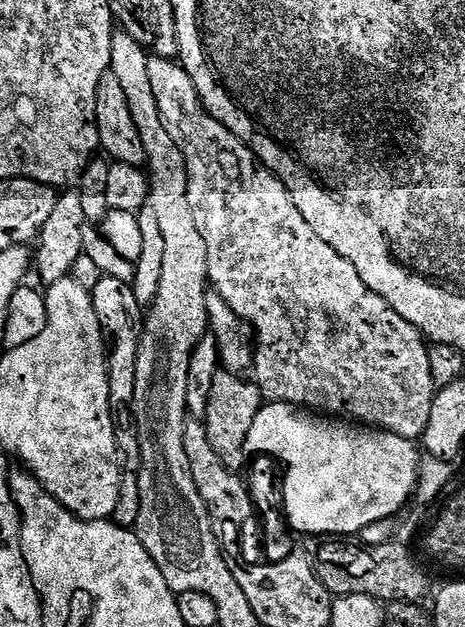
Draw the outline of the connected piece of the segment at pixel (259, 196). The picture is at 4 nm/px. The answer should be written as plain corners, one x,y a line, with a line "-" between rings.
150,57
147,74
151,81
151,90
155,94
155,102
159,106
159,114
163,126
171,134
177,144
177,149
183,154
187,174
189,175
189,205
191,214
195,218
195,226
199,226
199,234
203,234
203,242
209,251
209,279
216,295
223,297
227,306
239,314
253,330
255,337
255,383
261,389
261,395
266,401
275,404
291,404
305,410
316,410
321,414
328,414
333,418
348,418
361,426
376,428
382,432
390,432
414,442
420,441
427,430
427,418
431,418
431,402
435,395
433,379
431,378
431,362
429,361
430,345
421,331
411,322
407,322
390,304
379,294
375,294
363,282
359,270
347,258
343,258
303,218
299,206
295,206
293,196
287,186
264,164
260,163
251,149
244,144
227,126
220,123
218,118
211,117
201,103
196,86
188,77
180,63
174,59

